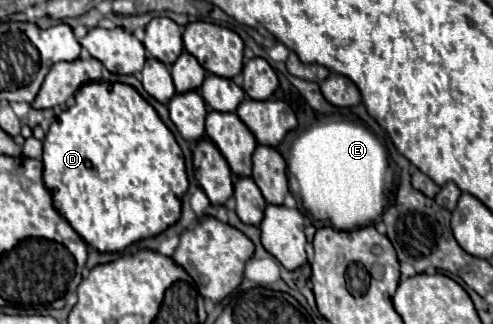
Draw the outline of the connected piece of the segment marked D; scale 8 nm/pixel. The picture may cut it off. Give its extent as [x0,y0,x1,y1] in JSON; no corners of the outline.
[44,82,188,252]

